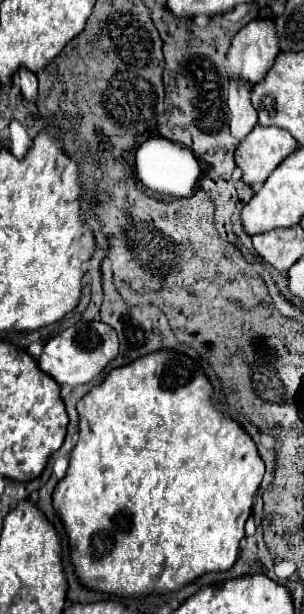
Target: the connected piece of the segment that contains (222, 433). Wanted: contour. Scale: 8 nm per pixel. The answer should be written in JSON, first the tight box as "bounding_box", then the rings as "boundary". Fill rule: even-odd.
{"bounding_box":[53,351,265,597],"boundary":[[[153,351],[135,359],[129,365],[111,369],[103,383],[93,387],[79,403],[79,441],[71,451],[67,475],[57,483],[53,493],[53,507],[59,513],[65,531],[69,535],[71,545],[71,563],[75,565],[75,573],[79,581],[93,591],[105,591],[115,595],[139,597],[147,593],[165,593],[181,589],[183,585],[191,583],[193,579],[209,573],[209,571],[227,571],[233,567],[239,555],[239,541],[245,535],[245,521],[251,515],[253,497],[259,491],[263,481],[265,463],[257,453],[257,447],[249,433],[229,415],[215,409],[213,401],[213,385],[207,379],[201,365],[197,365],[189,355],[177,351]]]}

